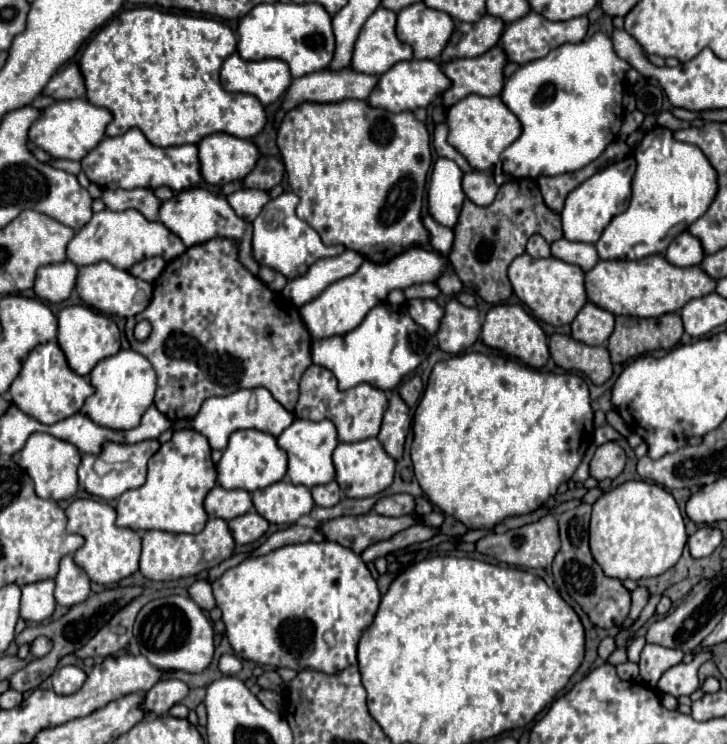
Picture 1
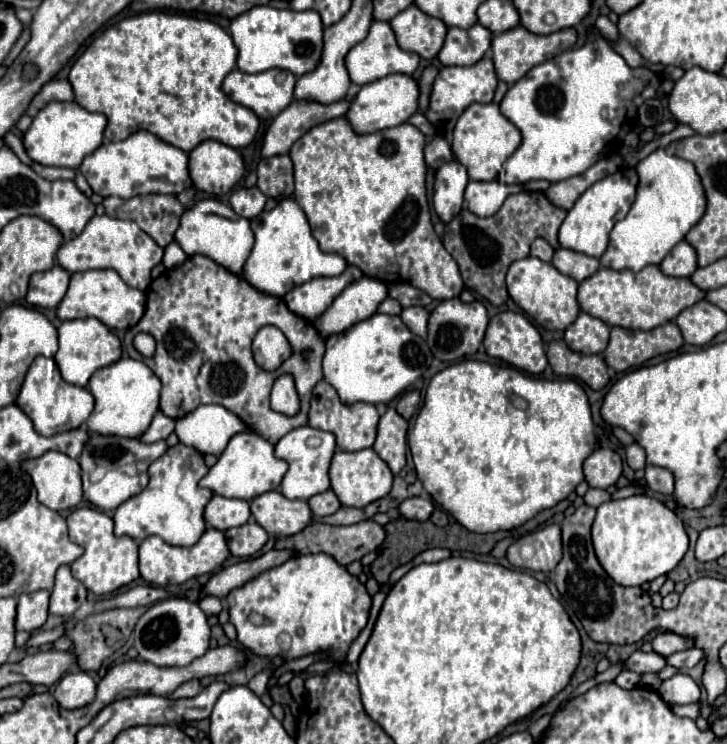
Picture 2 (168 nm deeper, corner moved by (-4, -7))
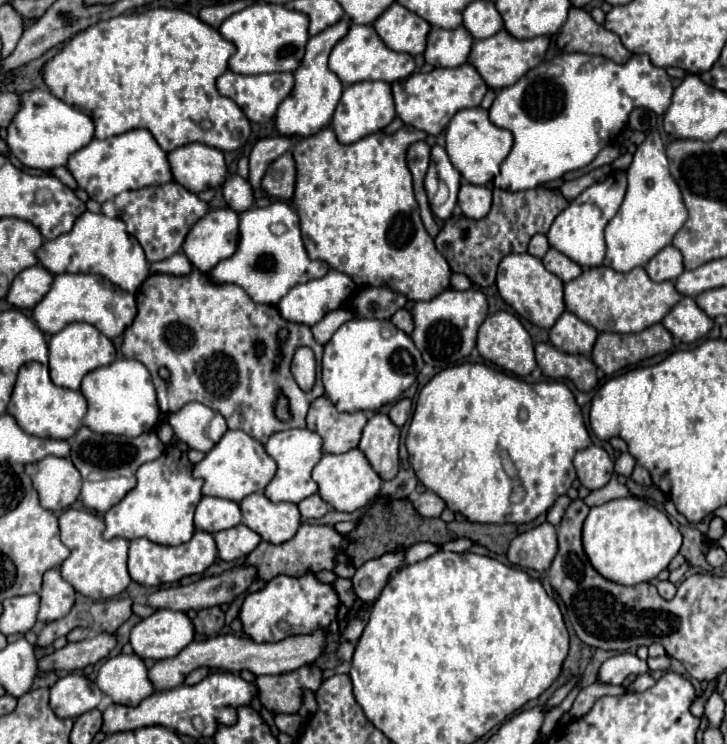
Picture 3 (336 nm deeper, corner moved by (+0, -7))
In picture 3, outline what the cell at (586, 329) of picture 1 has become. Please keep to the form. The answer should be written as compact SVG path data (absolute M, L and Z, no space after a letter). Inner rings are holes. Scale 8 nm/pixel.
M564 312L550 328L550 344L566 354L590 354L598 332L572 312Z

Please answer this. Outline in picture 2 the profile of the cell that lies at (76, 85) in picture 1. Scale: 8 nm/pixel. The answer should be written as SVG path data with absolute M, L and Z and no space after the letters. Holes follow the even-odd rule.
M52 80L48 82L38 94L36 98L30 102L26 114L36 116L36 112L40 112L40 108L44 108L44 104L48 102L72 102L72 84L68 84L68 80Z

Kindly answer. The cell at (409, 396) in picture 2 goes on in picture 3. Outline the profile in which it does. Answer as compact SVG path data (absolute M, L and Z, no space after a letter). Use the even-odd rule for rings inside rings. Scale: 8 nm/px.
M402 398L402 400L398 400L398 402L390 408L388 418L390 418L398 428L402 428L402 426L406 424L408 416L410 416L410 410L412 410L412 402L410 402L408 398Z

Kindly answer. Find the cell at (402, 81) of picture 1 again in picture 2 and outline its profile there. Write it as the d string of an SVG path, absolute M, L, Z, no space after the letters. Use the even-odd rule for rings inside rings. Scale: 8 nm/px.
M392 74L392 76L380 78L372 84L362 86L360 92L354 96L346 118L358 134L368 134L368 132L392 128L396 124L406 122L414 112L418 112L418 96L420 96L418 82L412 76Z

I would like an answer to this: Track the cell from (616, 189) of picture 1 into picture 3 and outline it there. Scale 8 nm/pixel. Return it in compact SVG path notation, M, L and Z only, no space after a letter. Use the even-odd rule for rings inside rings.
M614 170L604 182L596 182L586 188L578 198L574 198L560 216L556 216L550 232L548 242L558 252L564 252L570 260L576 260L582 268L600 266L604 260L606 244L604 244L604 226L608 220L618 212L626 194L626 174L622 170Z

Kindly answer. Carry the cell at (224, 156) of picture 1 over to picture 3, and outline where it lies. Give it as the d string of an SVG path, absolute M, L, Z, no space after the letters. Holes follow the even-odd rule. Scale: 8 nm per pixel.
M186 144L168 152L168 164L174 182L194 194L218 188L228 174L222 152L206 144Z

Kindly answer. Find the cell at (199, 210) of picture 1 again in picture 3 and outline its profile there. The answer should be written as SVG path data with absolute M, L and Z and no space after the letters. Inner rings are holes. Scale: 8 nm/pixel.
M220 208L220 210L210 210L202 220L194 224L194 228L184 240L184 254L190 258L190 262L196 268L200 268L200 272L208 272L218 262L232 256L236 244L238 244L238 214L232 212L230 208Z

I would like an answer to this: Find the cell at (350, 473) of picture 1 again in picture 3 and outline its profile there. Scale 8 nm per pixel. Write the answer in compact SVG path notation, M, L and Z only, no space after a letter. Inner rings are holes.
M358 448L344 454L324 454L322 460L316 464L312 478L318 484L320 498L338 512L354 512L358 508L364 508L372 498L378 496L382 484L380 476L372 470L370 462Z

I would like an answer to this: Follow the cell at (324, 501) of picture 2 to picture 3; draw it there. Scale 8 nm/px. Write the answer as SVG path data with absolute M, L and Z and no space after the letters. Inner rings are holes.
M312 494L298 504L298 510L302 514L302 520L310 520L310 518L322 518L330 508L318 494Z

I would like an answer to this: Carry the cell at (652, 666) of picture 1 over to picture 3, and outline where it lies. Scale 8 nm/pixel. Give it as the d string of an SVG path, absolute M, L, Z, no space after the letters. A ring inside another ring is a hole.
M616 654L608 658L598 670L598 682L602 684L622 684L630 674L644 674L648 666L636 654Z

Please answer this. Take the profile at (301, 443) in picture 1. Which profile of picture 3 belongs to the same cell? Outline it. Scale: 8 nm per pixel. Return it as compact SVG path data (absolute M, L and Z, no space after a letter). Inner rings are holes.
M308 428L282 430L282 432L272 434L264 448L266 448L268 456L278 466L274 478L270 480L270 484L264 490L264 494L268 496L268 500L272 500L272 502L294 502L294 504L298 504L300 500L312 496L318 490L318 484L310 476L312 474L312 468L322 458L322 438L316 432L312 432Z

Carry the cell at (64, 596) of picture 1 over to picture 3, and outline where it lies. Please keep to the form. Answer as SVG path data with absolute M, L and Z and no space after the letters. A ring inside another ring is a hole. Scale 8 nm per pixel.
M56 568L48 570L42 580L40 590L40 622L54 622L64 618L74 604L74 588L60 576Z

